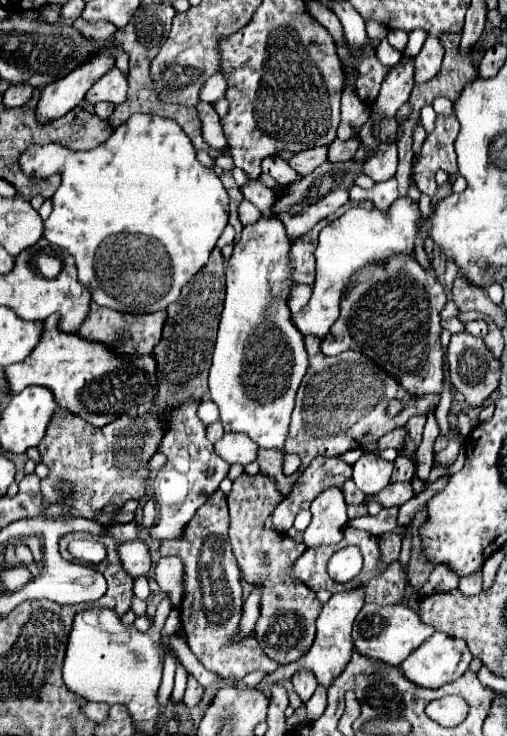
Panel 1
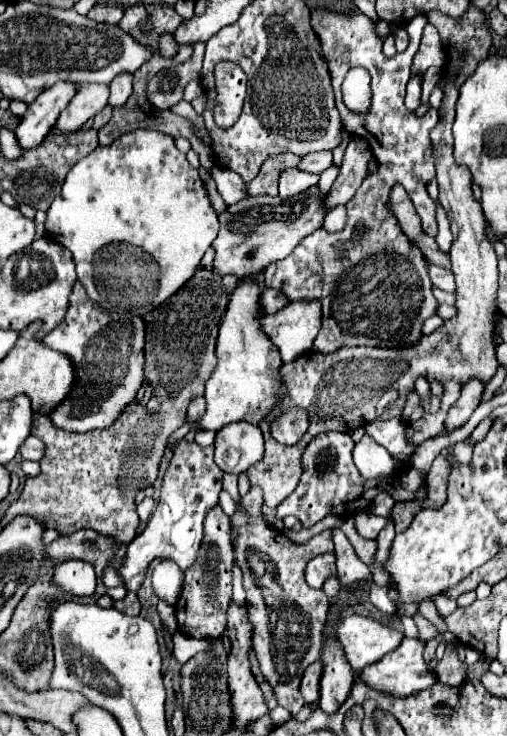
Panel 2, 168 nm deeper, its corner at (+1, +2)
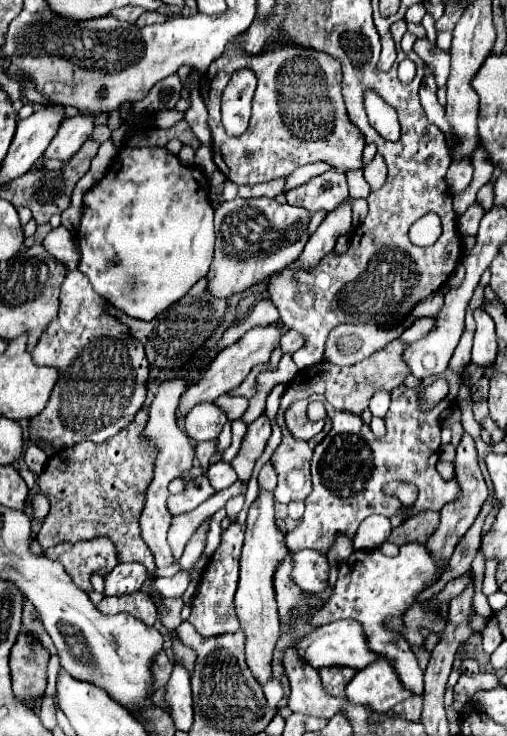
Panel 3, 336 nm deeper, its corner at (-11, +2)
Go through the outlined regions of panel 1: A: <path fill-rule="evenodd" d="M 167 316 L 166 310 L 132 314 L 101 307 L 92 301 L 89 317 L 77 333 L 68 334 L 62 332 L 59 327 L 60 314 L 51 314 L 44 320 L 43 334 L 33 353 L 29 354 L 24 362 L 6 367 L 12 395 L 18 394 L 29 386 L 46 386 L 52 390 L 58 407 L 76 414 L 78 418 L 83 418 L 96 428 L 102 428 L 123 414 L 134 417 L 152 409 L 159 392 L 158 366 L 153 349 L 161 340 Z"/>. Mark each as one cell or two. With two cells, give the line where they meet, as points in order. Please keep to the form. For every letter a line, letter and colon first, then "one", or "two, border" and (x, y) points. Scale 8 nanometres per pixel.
A: two, border (76, 333), (94, 341), (100, 341), (112, 349), (125, 354), (152, 353)

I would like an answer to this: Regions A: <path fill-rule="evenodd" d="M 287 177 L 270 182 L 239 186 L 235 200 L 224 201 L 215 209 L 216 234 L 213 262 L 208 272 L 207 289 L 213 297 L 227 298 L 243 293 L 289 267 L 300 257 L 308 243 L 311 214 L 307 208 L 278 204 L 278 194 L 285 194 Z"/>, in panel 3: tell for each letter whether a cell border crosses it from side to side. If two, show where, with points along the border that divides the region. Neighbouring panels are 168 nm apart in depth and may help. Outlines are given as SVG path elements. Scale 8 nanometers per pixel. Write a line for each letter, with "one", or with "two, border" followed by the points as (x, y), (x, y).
A: two, border (238, 197), (267, 196), (275, 199)

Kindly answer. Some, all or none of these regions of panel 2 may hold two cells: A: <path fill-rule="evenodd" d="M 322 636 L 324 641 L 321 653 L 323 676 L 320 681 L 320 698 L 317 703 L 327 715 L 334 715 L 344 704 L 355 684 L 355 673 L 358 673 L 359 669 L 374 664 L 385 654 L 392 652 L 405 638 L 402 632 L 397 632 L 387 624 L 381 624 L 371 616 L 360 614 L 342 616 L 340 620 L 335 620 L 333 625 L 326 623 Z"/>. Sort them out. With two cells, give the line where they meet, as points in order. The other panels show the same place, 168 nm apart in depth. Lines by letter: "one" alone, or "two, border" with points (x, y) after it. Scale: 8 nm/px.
A: two, border (324, 642), (331, 638), (340, 645), (343, 658), (354, 673)

